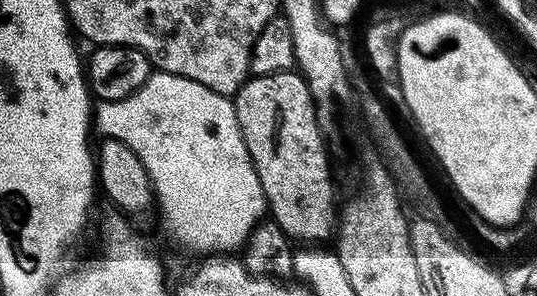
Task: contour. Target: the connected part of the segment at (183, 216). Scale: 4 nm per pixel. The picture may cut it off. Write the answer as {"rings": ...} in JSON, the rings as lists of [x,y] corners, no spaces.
{"rings":[[[155,70],[152,71],[151,77],[145,82],[145,86],[141,86],[133,95],[124,100],[106,101],[105,108],[107,108],[107,117],[103,120],[102,135],[113,140],[125,142],[125,146],[132,148],[137,154],[137,158],[141,158],[141,162],[145,166],[145,170],[151,179],[153,200],[157,205],[157,212],[159,208],[159,216],[163,219],[164,230],[187,252],[203,252],[199,254],[231,254],[236,250],[242,249],[248,238],[250,238],[251,231],[254,230],[255,225],[264,219],[269,205],[265,194],[261,190],[261,182],[257,178],[257,170],[249,158],[249,150],[243,141],[243,135],[239,129],[239,123],[235,117],[232,105],[225,102],[224,97],[216,96],[213,90],[199,87],[197,82],[193,82],[189,78],[181,78],[177,74],[169,74],[168,72]]]}

